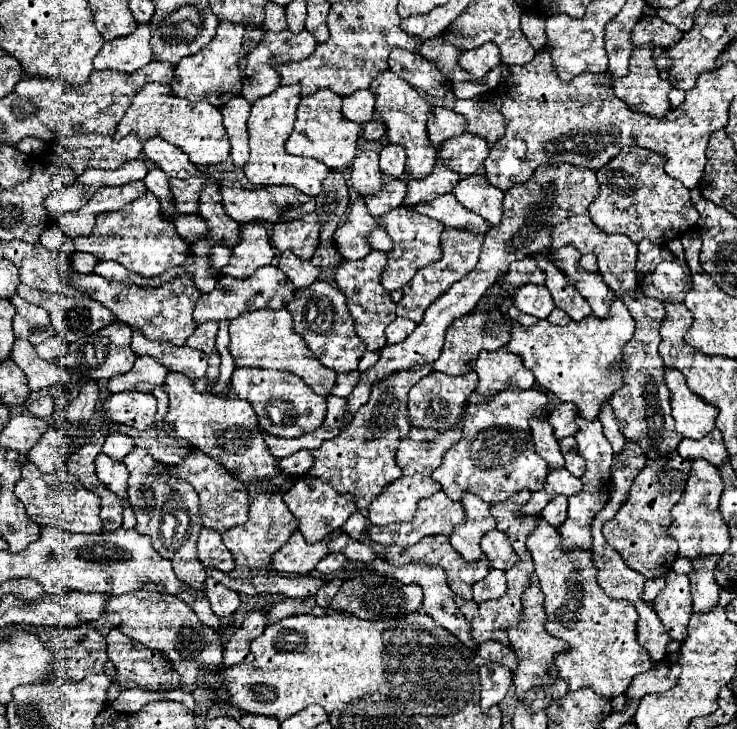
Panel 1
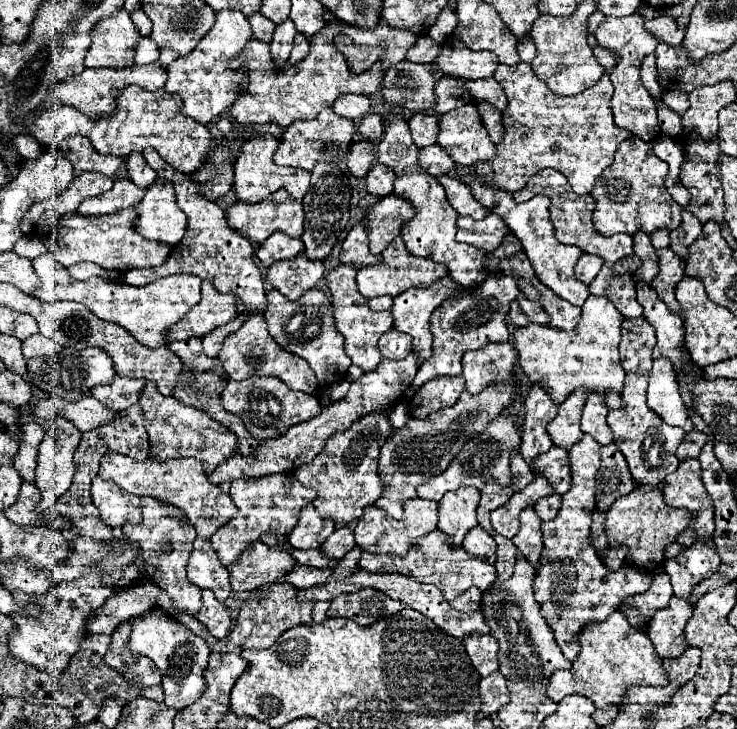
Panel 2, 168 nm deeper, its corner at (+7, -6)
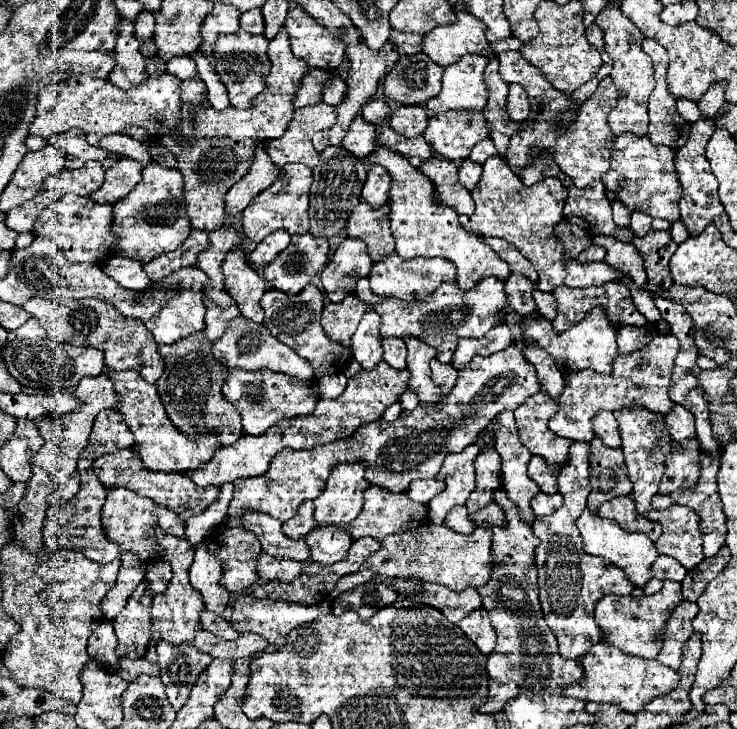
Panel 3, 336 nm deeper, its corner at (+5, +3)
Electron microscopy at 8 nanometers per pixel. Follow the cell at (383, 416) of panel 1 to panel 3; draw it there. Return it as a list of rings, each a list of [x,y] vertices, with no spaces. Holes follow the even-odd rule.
[[[364,461],[340,463],[332,469],[322,495],[314,499],[318,525],[348,525],[356,515],[360,515],[364,489],[370,485],[364,479],[364,471]]]

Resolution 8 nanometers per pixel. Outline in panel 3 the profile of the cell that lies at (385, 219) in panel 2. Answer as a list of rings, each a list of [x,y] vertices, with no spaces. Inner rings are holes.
[[[360,201],[348,219],[348,235],[360,237],[368,245],[368,255],[372,261],[380,261],[394,251],[394,237],[388,225],[388,209],[388,203],[380,209],[372,209],[366,201]]]

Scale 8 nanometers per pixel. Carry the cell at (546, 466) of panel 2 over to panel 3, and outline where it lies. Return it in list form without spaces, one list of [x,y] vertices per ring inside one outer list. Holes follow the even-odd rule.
[[[532,457],[528,463],[528,475],[530,479],[534,479],[540,487],[540,491],[544,493],[558,493],[558,485],[556,485],[556,477],[558,473],[544,461],[544,457]]]

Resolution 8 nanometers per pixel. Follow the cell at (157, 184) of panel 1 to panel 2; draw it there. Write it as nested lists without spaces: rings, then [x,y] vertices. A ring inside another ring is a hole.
[[[138,152],[138,154],[130,154],[126,158],[126,170],[128,170],[128,176],[130,180],[136,184],[136,186],[150,186],[150,182],[154,182],[156,178],[156,172],[146,164],[144,156]]]

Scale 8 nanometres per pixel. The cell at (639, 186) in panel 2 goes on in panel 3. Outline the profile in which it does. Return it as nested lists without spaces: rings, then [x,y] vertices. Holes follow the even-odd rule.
[[[622,133],[616,137],[610,157],[610,169],[602,177],[606,189],[626,207],[630,213],[646,213],[650,217],[662,217],[668,221],[676,221],[680,217],[678,199],[682,197],[682,189],[674,169],[672,149],[664,145],[652,145],[648,137],[640,137],[634,133]]]

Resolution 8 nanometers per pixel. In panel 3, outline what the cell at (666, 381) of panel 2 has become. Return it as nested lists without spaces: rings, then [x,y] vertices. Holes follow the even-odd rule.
[[[656,335],[642,353],[632,355],[618,355],[614,361],[614,373],[610,377],[600,375],[596,371],[584,369],[578,373],[566,375],[566,387],[558,401],[558,413],[550,419],[550,431],[558,437],[566,437],[572,441],[590,441],[594,439],[592,423],[590,419],[600,411],[616,411],[630,407],[632,403],[642,405],[650,411],[668,415],[674,409],[674,401],[668,397],[670,389],[670,377],[672,377],[672,365],[678,355],[680,343],[672,335]]]

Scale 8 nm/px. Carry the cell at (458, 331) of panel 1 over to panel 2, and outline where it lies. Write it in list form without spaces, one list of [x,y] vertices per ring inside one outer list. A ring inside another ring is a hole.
[[[490,276],[478,290],[470,294],[462,294],[462,288],[456,288],[452,296],[448,296],[432,314],[430,332],[434,336],[434,354],[430,362],[424,362],[412,382],[414,390],[424,382],[436,376],[458,376],[462,372],[460,358],[466,350],[482,348],[490,342],[508,342],[508,324],[506,314],[508,306],[520,294],[516,280],[510,276]]]

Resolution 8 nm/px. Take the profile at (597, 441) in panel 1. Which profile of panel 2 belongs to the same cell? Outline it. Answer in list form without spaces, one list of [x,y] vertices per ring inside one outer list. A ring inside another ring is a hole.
[[[584,434],[584,438],[568,450],[568,456],[572,486],[562,496],[562,508],[558,516],[550,522],[542,522],[544,550],[540,554],[540,566],[534,578],[534,596],[540,604],[540,614],[552,628],[564,658],[574,662],[580,654],[580,632],[588,624],[606,620],[624,598],[646,592],[654,576],[646,574],[644,570],[634,570],[634,566],[624,566],[616,572],[608,572],[602,566],[596,548],[588,540],[592,512],[596,508],[594,476],[600,466],[600,446],[592,442],[590,434]]]

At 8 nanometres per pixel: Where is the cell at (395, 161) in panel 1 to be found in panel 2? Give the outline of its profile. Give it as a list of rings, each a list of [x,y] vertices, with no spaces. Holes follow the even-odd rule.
[[[376,164],[366,174],[366,190],[372,196],[390,196],[392,182],[394,182],[394,172],[386,170],[386,166],[382,166],[382,164]]]

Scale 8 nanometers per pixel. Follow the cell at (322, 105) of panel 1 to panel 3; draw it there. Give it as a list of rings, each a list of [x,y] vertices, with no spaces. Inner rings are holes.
[[[320,103],[306,109],[296,109],[286,133],[280,139],[264,141],[264,147],[274,165],[278,167],[294,161],[304,163],[308,167],[316,167],[318,153],[312,147],[312,137],[316,131],[328,129],[334,123],[336,111],[332,105]]]

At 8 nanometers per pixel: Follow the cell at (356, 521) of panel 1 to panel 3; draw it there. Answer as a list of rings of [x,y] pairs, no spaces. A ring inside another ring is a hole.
[[[316,527],[312,533],[308,533],[306,543],[310,545],[312,561],[322,565],[332,565],[342,561],[348,555],[352,537],[344,527]]]

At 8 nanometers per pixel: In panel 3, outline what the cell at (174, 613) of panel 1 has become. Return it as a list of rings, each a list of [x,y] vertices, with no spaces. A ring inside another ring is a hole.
[[[158,641],[156,651],[160,679],[172,707],[178,711],[188,701],[192,685],[198,681],[198,675],[206,669],[212,657],[208,653],[200,653],[192,641],[188,645],[168,645],[168,641]]]

